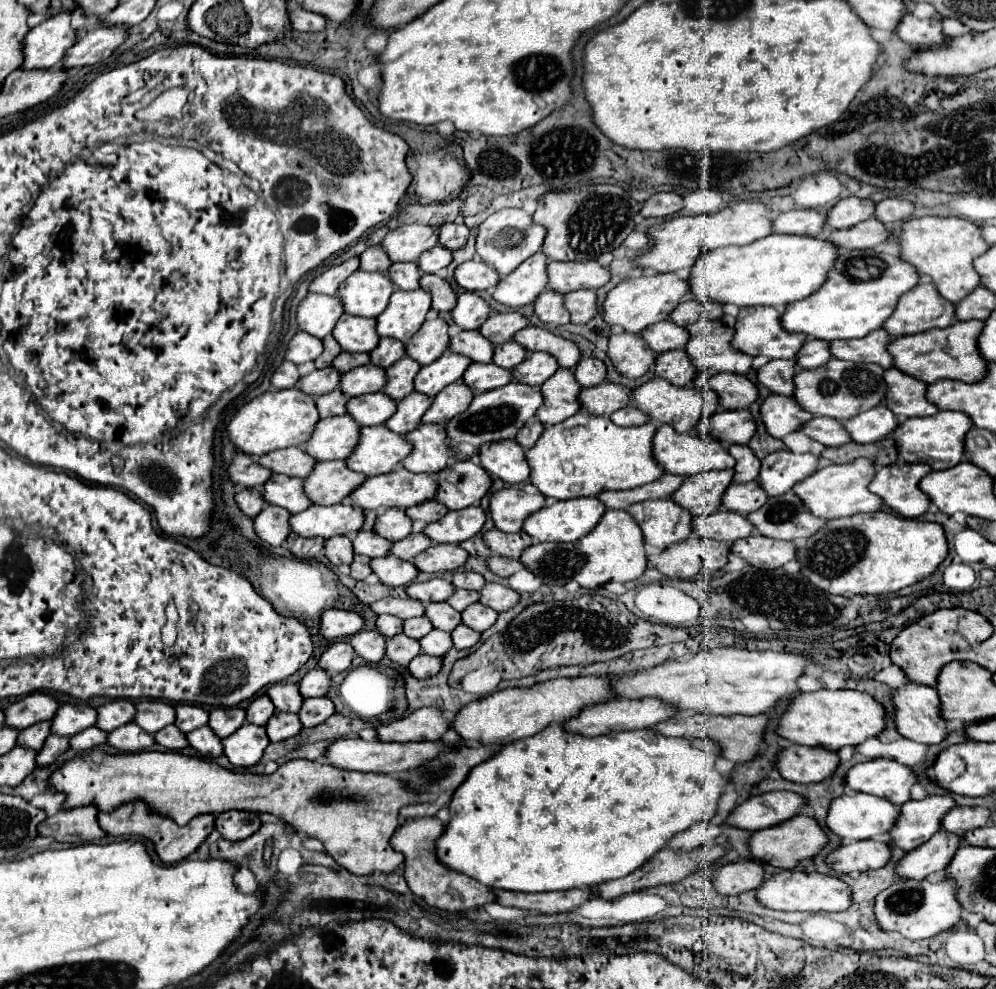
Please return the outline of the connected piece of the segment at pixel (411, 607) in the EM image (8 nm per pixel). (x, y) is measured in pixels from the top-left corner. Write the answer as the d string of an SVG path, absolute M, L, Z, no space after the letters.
M382 598L374 604L370 604L370 610L374 614L392 614L400 620L408 620L414 616L424 616L424 606L418 604L418 600L402 600L402 598Z

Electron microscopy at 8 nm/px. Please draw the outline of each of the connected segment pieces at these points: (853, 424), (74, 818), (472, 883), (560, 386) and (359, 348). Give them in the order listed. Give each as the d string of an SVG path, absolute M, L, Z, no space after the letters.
M878 404L866 412L856 414L844 424L850 438L860 444L882 440L884 436L892 434L896 426L898 426L898 418L884 404Z
M80 806L62 810L54 816L48 816L40 826L40 836L54 836L58 842L80 844L104 838L104 830L98 826L96 820L98 808L96 806Z
M420 818L420 820L408 820L398 828L398 832L392 836L392 848L398 852L404 852L404 868L406 868L406 882L410 890L424 898L428 906L446 910L446 912L466 912L466 910L478 910L484 904L496 902L496 894L492 888L480 884L478 880L464 876L456 870L450 870L446 864L442 864L436 856L436 840L444 834L446 824L442 824L438 818Z
M558 368L540 388L544 404L536 410L536 420L544 426L564 422L580 410L578 394L582 386L576 382L574 372L568 368Z
M348 314L340 316L332 330L332 336L346 352L372 352L380 342L374 318L360 318Z

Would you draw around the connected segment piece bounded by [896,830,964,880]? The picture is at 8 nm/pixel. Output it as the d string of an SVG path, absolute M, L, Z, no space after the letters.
M936 832L926 844L910 850L896 866L902 878L926 878L932 872L944 872L952 856L964 842L964 836L952 832Z

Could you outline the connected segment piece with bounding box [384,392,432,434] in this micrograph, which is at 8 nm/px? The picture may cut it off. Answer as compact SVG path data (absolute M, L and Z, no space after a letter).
M412 392L396 404L396 412L388 418L388 424L384 424L384 426L390 428L392 432L398 432L398 434L412 432L420 426L420 418L428 410L430 404L432 404L430 396Z

